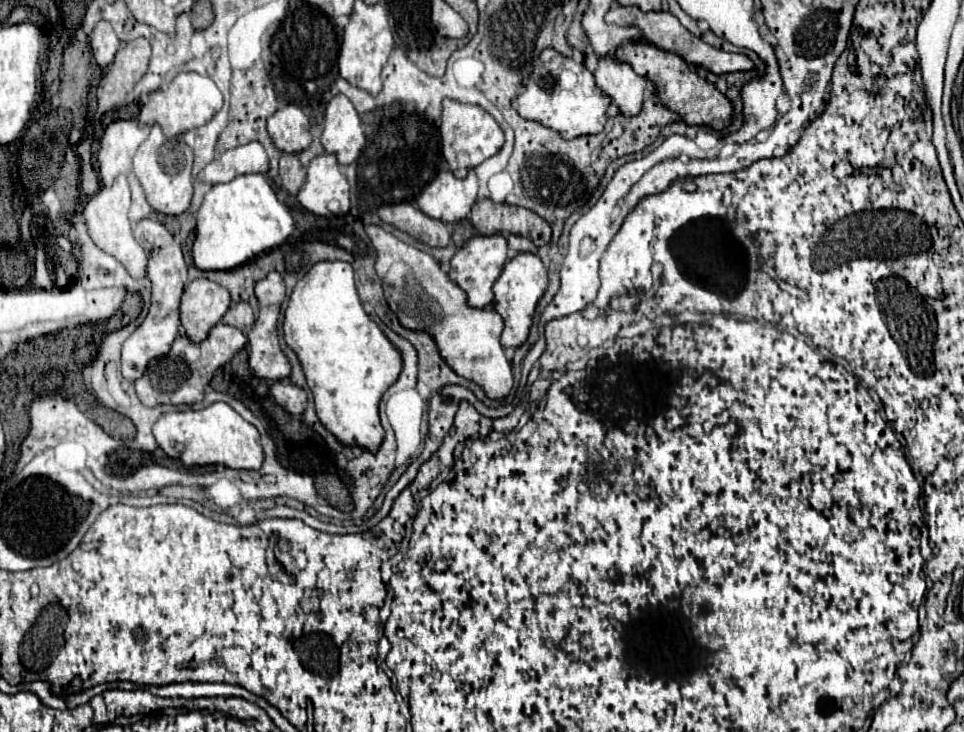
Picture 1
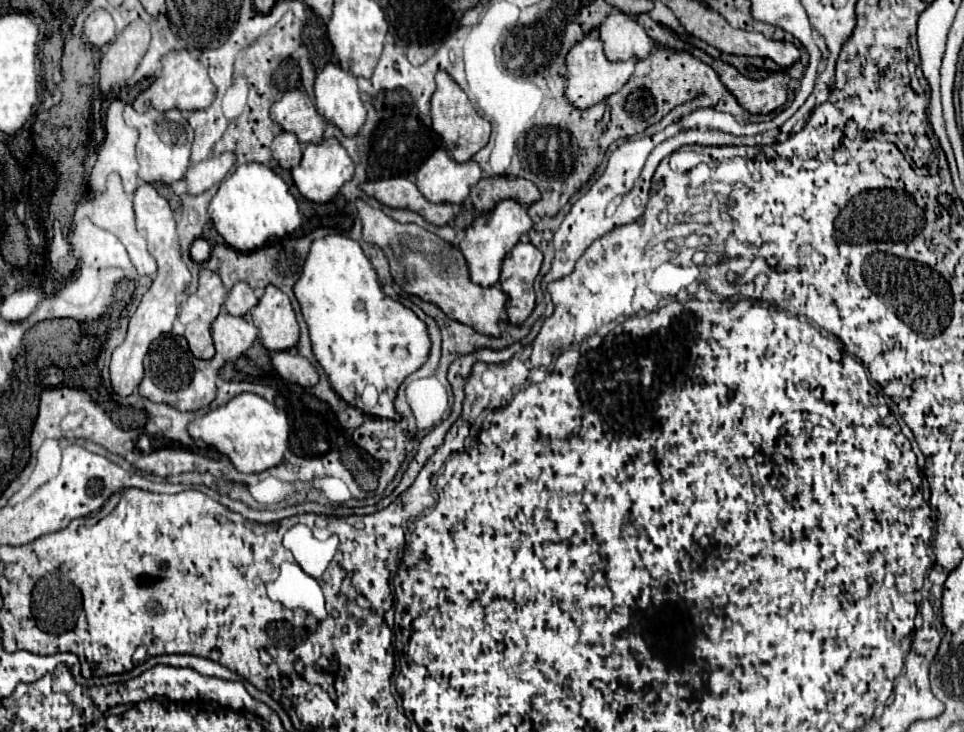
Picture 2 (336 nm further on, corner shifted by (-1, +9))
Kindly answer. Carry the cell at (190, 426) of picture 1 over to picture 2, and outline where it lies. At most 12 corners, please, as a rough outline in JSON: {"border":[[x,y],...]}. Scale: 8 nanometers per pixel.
{"border":[[242,393],[194,419],[194,439],[262,473],[288,451],[286,413]]}

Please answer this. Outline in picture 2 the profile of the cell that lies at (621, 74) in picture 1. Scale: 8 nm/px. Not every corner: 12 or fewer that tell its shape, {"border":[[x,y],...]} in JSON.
{"border":[[610,13],[600,39],[610,61],[644,59],[652,41],[628,13]]}

